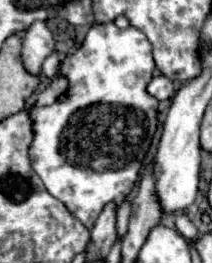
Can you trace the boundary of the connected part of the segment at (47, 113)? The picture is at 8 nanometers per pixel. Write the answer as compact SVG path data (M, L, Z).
M114 22L94 24L82 46L60 64L60 74L68 78L68 88L62 98L50 106L32 106L30 110L34 138L28 156L32 168L42 178L46 190L58 198L88 230L94 228L104 204L110 200L120 204L138 180L142 160L158 124L158 100L146 92L152 72L152 46L138 28L128 26L126 30L120 30Z

